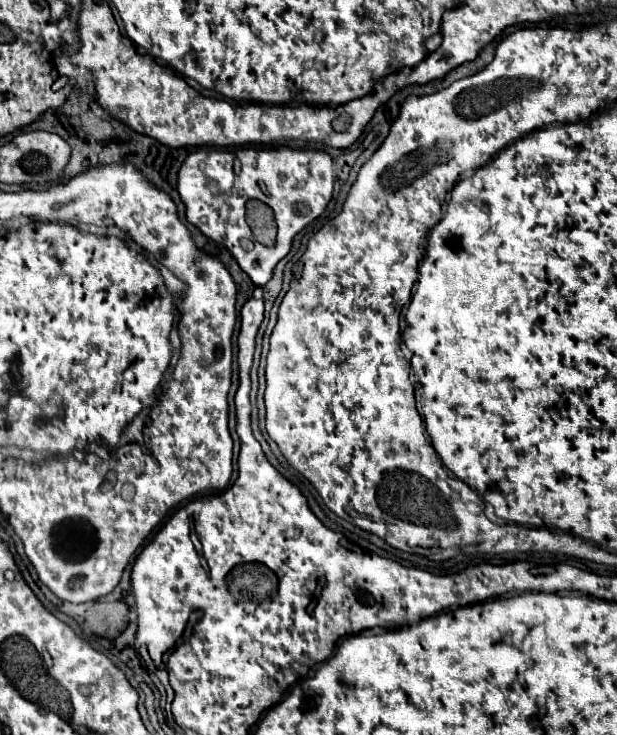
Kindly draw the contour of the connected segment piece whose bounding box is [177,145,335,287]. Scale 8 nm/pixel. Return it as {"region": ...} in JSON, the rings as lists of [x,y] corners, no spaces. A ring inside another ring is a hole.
{"region":[[[276,145],[276,147],[268,147],[267,148],[251,148],[247,147],[245,149],[233,149],[233,151],[223,151],[223,149],[218,149],[214,147],[199,148],[196,151],[192,152],[185,161],[183,161],[183,165],[181,165],[181,169],[179,169],[179,181],[177,181],[177,191],[179,191],[179,195],[181,195],[181,201],[185,203],[185,209],[187,209],[187,221],[191,223],[191,225],[195,225],[203,235],[207,235],[209,239],[213,239],[213,241],[217,241],[217,243],[221,243],[221,245],[225,245],[227,249],[229,249],[229,253],[235,257],[235,261],[239,263],[239,267],[251,277],[251,281],[257,285],[257,287],[263,287],[269,279],[271,279],[271,275],[273,275],[273,270],[275,266],[289,251],[292,247],[293,237],[307,225],[307,223],[311,223],[313,219],[317,219],[323,211],[325,211],[325,207],[327,207],[327,203],[329,203],[329,199],[331,199],[331,193],[333,193],[333,183],[335,183],[335,173],[333,173],[333,159],[329,157],[329,153],[325,153],[325,151],[317,151],[317,149],[291,149],[286,145]],[[253,197],[267,197],[267,205],[273,209],[273,215],[275,215],[275,223],[277,223],[277,245],[273,247],[273,249],[265,249],[261,243],[257,243],[257,241],[253,241],[253,235],[251,235],[251,229],[249,229],[249,225],[245,223],[245,201],[247,199],[253,199]],[[241,239],[251,239],[253,241],[253,249],[251,251],[245,251],[243,247],[241,247]]]}

